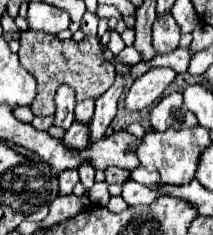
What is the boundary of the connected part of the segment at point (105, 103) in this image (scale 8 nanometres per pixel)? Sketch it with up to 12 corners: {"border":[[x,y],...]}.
{"border":[[126,76],[96,100],[90,120],[90,142],[100,140],[114,120]]}

